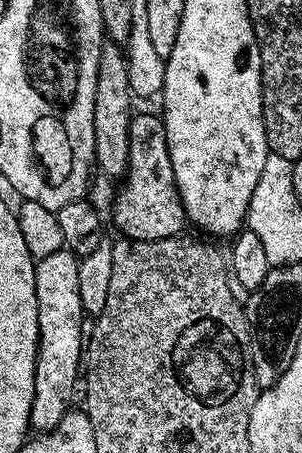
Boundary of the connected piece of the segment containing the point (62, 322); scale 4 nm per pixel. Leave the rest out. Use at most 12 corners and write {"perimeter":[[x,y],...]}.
{"perimeter":[[78,259],[35,262],[39,336],[30,427],[71,408],[83,366]]}

